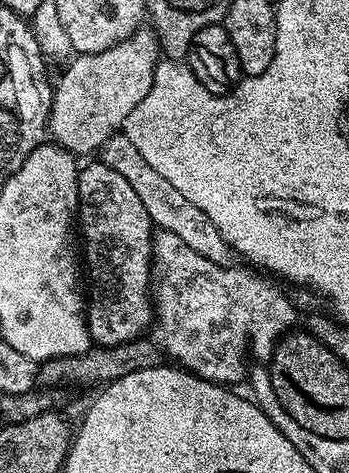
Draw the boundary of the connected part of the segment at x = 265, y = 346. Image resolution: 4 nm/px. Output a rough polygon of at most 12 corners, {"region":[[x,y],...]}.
{"region":[[154,231],[150,337],[244,381],[301,317],[270,277]]}

